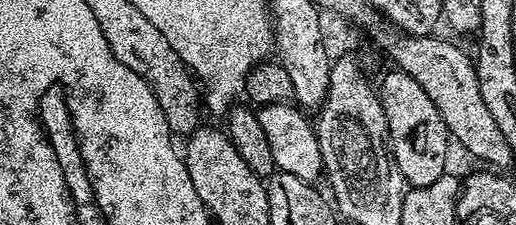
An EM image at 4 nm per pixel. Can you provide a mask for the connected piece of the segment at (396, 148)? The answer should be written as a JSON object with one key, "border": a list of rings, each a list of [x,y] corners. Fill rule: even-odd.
{"border":[[[390,69],[383,77],[380,98],[387,118],[390,151],[405,182],[410,187],[432,185],[432,181],[445,174],[444,157],[448,142],[448,132],[436,105],[432,105],[428,93],[420,89],[420,81],[397,69]]]}

